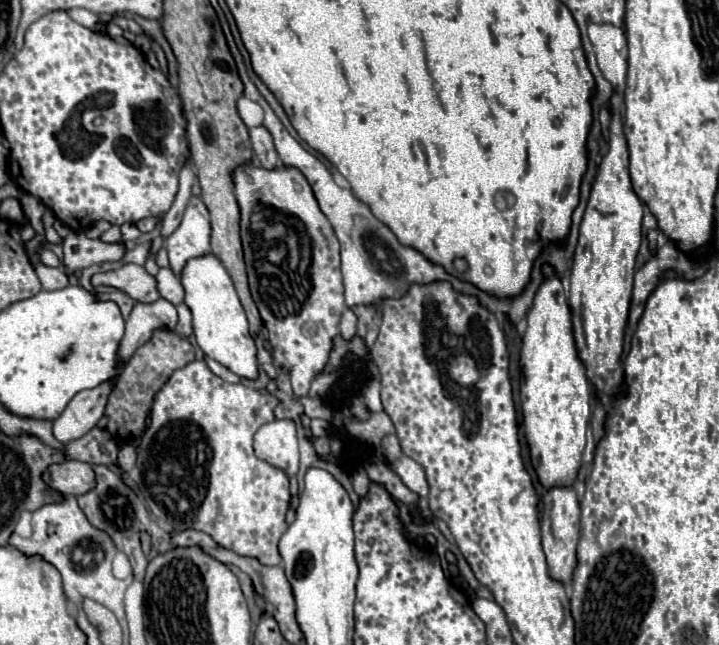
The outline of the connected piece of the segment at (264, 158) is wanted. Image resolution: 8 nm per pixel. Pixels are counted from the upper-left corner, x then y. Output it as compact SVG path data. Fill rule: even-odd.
M265 127L251 129L251 143L253 143L255 159L261 167L273 169L273 167L281 165L281 161L277 157L277 151L275 151L275 145L273 145L273 139L271 139L271 135Z

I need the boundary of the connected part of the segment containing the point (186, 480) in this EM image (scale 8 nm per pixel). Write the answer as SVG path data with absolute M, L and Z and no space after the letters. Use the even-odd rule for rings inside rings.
M191 361L177 369L157 391L151 409L151 423L137 449L137 469L141 471L139 489L151 513L169 523L175 531L199 529L209 533L221 547L239 555L259 559L263 565L279 565L277 543L287 531L285 513L289 509L289 477L283 469L255 457L255 431L275 421L273 395L259 393L245 385L231 385L217 377L205 361Z

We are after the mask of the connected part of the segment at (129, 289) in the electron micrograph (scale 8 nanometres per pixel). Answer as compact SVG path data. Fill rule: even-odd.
M123 265L117 271L109 273L97 273L93 275L93 285L113 285L125 293L129 293L135 301L153 303L159 297L157 291L157 279L145 271L141 265Z

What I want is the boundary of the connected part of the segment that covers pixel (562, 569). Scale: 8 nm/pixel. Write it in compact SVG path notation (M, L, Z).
M551 487L543 495L543 517L541 517L541 537L543 537L543 551L547 555L549 573L553 579L563 583L571 581L573 569L577 565L577 541L579 541L581 509L575 489L573 487Z

